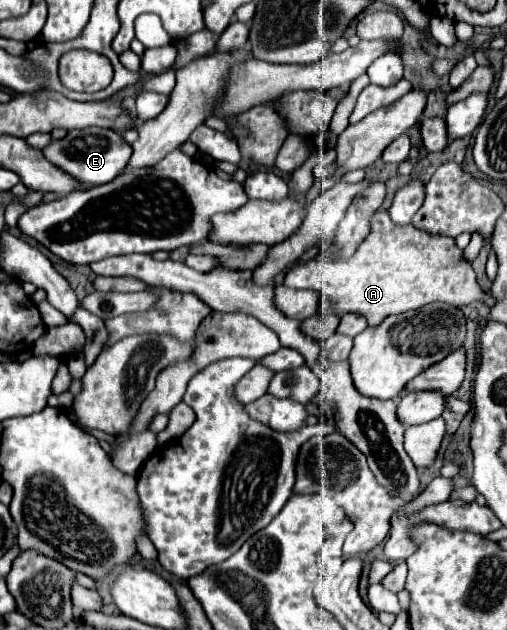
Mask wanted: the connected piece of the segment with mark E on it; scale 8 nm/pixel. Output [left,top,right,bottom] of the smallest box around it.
[44,127,132,187]

